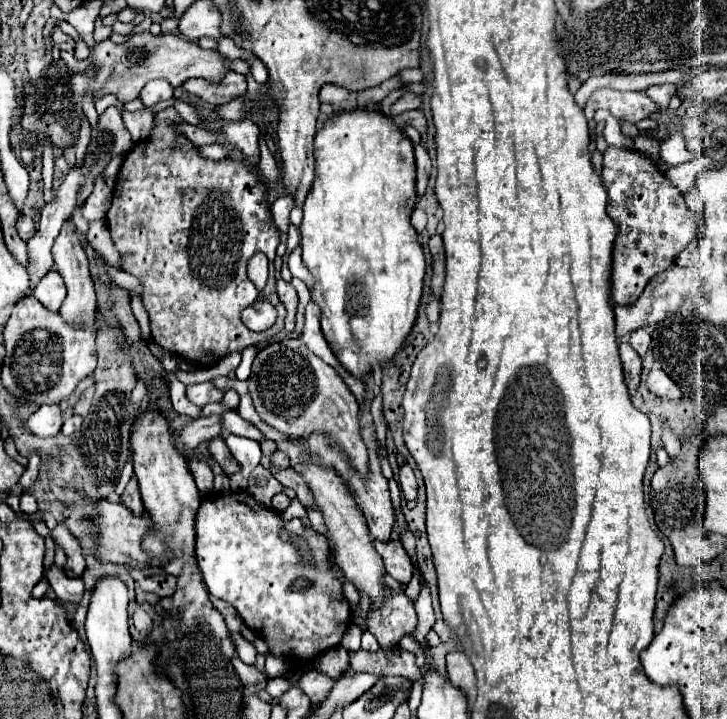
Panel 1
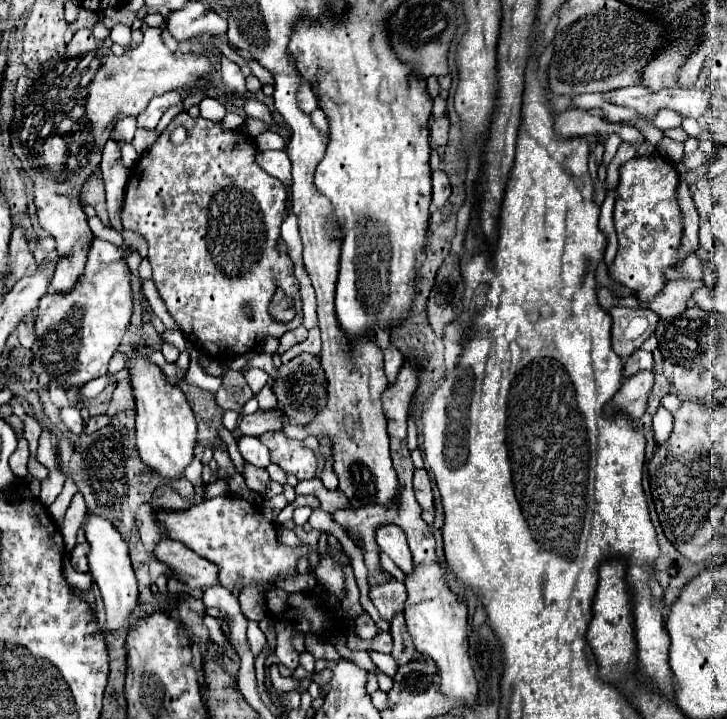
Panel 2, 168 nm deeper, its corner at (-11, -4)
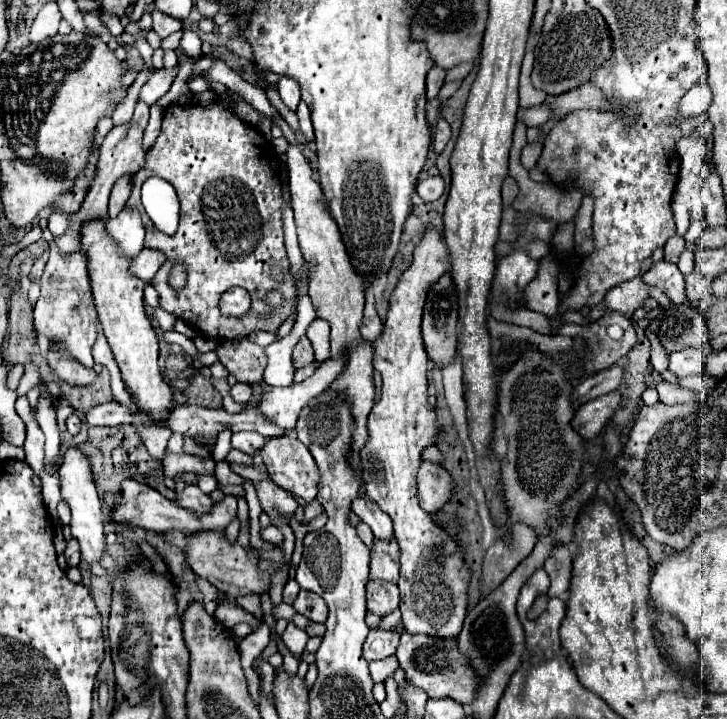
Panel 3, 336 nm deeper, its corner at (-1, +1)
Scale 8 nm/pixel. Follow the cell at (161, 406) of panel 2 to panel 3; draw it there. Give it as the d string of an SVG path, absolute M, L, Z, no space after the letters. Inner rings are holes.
M90 222L90 226L82 230L82 250L90 262L88 270L98 320L102 322L108 344L116 356L124 384L134 392L136 402L148 416L164 418L172 410L174 398L158 368L158 336L150 316L144 310L146 282L130 274L132 258L122 258L122 250L118 250L118 244L106 232L106 222Z

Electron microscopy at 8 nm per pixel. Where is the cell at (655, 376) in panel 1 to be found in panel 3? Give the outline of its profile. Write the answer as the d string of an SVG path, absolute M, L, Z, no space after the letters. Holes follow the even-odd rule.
M686 348L670 354L670 372L674 376L690 376L690 374L702 374L706 356L700 350Z

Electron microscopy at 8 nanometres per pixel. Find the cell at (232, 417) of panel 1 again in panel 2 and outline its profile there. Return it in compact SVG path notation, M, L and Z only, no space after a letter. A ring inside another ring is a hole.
M268 431L258 437L272 453L272 463L280 465L286 473L302 479L312 479L316 475L316 457L302 441L288 439L282 431Z

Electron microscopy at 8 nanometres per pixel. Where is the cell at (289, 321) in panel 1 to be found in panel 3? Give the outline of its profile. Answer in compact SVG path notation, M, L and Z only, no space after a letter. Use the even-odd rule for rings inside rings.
M306 336L300 338L300 342L296 344L294 348L294 354L292 354L292 364L294 364L294 370L298 368L304 368L308 364L314 362L314 350L312 350L312 344Z

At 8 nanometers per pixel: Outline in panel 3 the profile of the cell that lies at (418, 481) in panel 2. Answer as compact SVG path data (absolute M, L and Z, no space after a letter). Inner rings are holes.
M424 462L418 470L418 496L426 512L440 512L454 494L454 482L444 466Z

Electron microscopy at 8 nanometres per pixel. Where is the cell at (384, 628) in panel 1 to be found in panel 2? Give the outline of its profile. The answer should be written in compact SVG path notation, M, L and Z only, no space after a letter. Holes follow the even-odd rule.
M392 579L384 585L376 585L370 589L370 599L374 603L374 607L378 609L380 617L384 621L392 621L396 613L404 611L404 603L406 603L406 587L404 583Z

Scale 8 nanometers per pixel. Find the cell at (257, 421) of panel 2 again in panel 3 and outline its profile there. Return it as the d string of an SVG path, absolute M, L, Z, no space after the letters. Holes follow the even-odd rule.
M328 358L308 380L288 388L270 388L268 392L264 392L258 408L274 424L292 430L304 404L310 398L318 396L326 386L330 386L330 382L334 382L334 378L340 372L342 372L342 358Z

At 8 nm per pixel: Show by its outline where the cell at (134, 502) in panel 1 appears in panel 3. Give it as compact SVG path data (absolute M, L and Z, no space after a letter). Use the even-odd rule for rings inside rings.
M192 484L186 486L184 492L178 496L178 504L186 510L192 510L194 514L208 514L208 510L214 506L212 498Z

